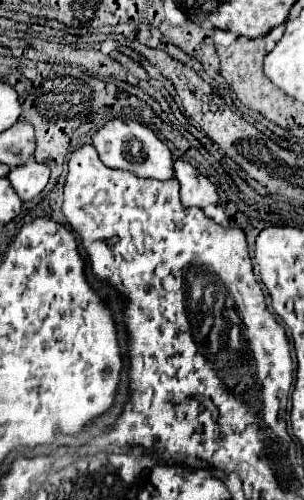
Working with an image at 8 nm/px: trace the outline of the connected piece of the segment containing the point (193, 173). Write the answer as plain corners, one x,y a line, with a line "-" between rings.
175,160
175,178
181,182
181,202
183,206
207,206
217,204
219,194
215,186
209,182
207,176
203,176
197,168
193,168
189,162

